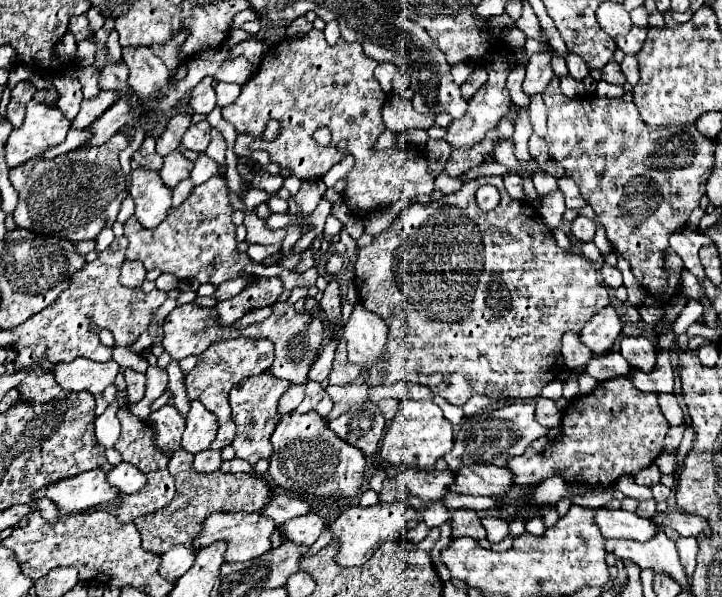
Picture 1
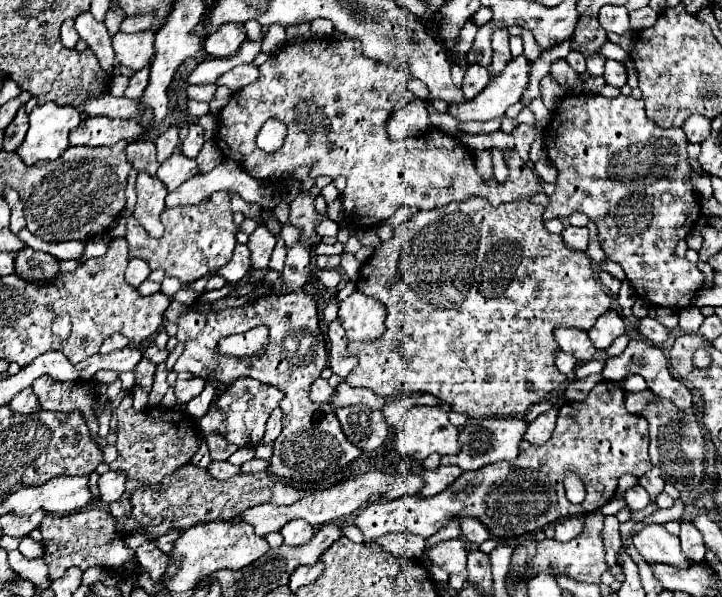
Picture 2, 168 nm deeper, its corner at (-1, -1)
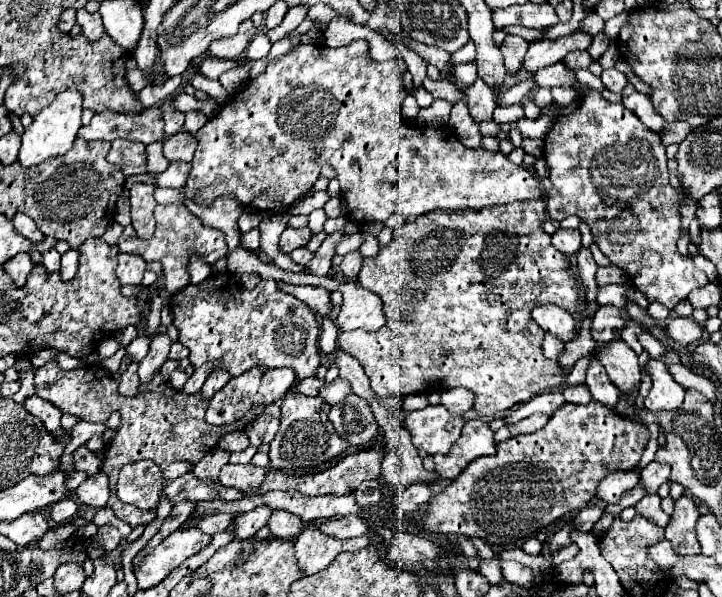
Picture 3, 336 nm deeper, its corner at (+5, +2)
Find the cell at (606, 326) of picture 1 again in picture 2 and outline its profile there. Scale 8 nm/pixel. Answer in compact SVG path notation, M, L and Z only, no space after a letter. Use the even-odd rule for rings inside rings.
M608 310L602 314L602 318L596 320L596 324L590 328L588 336L596 348L608 348L612 340L626 332L624 320L616 310Z

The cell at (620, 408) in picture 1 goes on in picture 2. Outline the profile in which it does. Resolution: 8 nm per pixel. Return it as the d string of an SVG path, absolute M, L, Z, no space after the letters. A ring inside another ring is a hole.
M602 380L600 384L596 384L590 390L590 394L584 402L566 402L558 410L556 428L554 428L550 442L540 444L540 446L530 444L530 442L522 442L520 456L514 462L496 462L496 464L488 464L488 466L474 470L474 472L464 472L454 482L454 486L448 486L442 494L436 494L432 498L410 496L410 498L398 498L398 500L390 500L390 502L378 500L374 504L368 504L368 508L360 510L358 516L354 518L354 524L364 534L364 544L374 544L380 536L398 534L398 532L410 532L410 534L418 534L422 538L428 538L428 536L436 534L440 526L444 526L448 520L452 520L456 516L476 516L476 518L480 518L482 524L486 524L486 528L494 536L514 538L514 536L522 536L526 532L540 530L560 518L566 518L568 514L578 516L578 514L586 514L590 510L600 510L604 504L608 504L614 498L616 486L618 486L618 480L622 474L630 472L634 476L642 476L652 468L650 456L648 456L648 422L640 414L630 414L624 408L624 398L626 398L626 392L622 390L622 386L618 382ZM566 472L572 472L578 478L582 478L584 488L586 488L586 498L582 504L568 502L568 498L564 494Z

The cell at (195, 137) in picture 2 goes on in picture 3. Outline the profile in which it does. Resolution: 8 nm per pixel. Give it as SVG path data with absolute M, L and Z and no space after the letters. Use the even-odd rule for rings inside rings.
M176 133L164 141L164 157L168 161L192 161L196 151L196 139L192 133Z

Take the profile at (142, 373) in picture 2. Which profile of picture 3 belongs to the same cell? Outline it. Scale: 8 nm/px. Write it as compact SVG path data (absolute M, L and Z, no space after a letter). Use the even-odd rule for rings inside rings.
M156 333L152 337L150 351L148 351L146 359L140 361L140 369L138 369L140 383L148 383L152 379L152 375L156 373L156 369L160 369L160 365L168 359L170 345L172 345L172 341L170 341L170 337L166 333Z

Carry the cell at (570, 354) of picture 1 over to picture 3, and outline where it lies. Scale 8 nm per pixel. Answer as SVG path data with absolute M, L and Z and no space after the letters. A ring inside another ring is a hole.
M540 305L532 311L532 319L546 331L568 343L576 337L576 319L558 305Z

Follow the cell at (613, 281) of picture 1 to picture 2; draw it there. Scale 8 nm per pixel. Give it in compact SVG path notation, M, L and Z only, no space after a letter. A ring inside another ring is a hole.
M600 272L600 280L602 280L602 284L608 288L608 292L612 292L614 296L618 294L618 290L620 290L620 280L618 278L614 278L612 274L608 274L608 272Z

